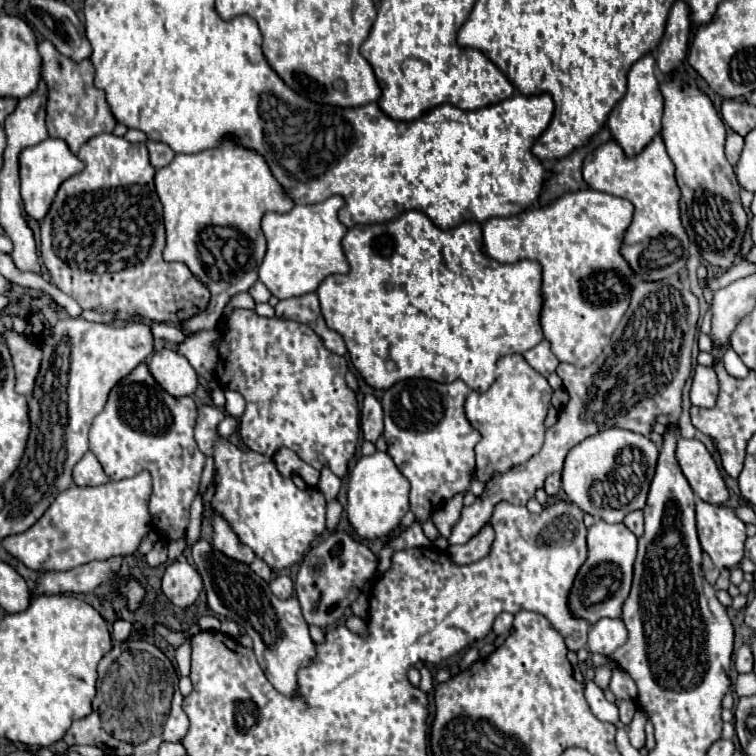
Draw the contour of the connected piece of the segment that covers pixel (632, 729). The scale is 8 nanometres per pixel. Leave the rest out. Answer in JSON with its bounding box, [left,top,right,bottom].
[628,709,648,749]

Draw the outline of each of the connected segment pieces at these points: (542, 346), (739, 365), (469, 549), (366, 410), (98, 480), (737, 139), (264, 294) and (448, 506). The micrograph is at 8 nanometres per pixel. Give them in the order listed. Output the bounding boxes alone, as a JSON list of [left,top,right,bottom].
[[524,339,560,377],[722,347,748,379],[448,523,494,565],[362,395,384,443],[72,451,110,485],[726,133,744,167],[248,281,270,303],[432,495,462,537]]

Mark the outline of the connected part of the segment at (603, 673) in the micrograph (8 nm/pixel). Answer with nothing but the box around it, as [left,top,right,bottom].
[594,657,618,702]

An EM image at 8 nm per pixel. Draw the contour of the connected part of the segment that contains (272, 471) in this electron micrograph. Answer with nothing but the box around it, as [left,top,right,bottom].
[196,407,326,569]

